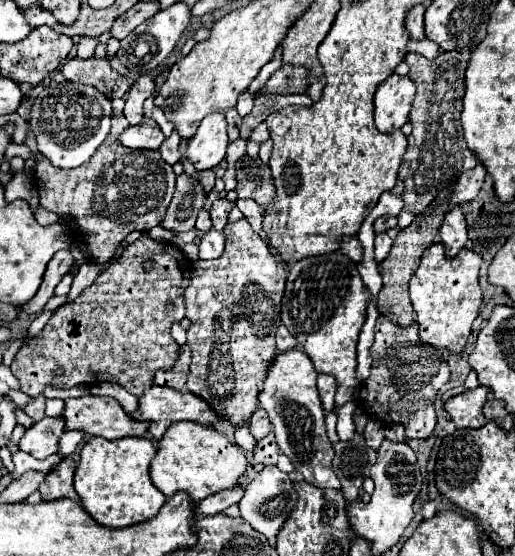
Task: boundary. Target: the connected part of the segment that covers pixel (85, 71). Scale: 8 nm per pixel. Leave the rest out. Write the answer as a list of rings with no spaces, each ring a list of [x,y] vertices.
[[[68,59],[62,65],[62,73],[68,81],[84,83],[100,89],[108,99],[124,97],[124,93],[130,89],[130,83],[124,75],[120,75],[116,69],[110,67],[108,59]]]

